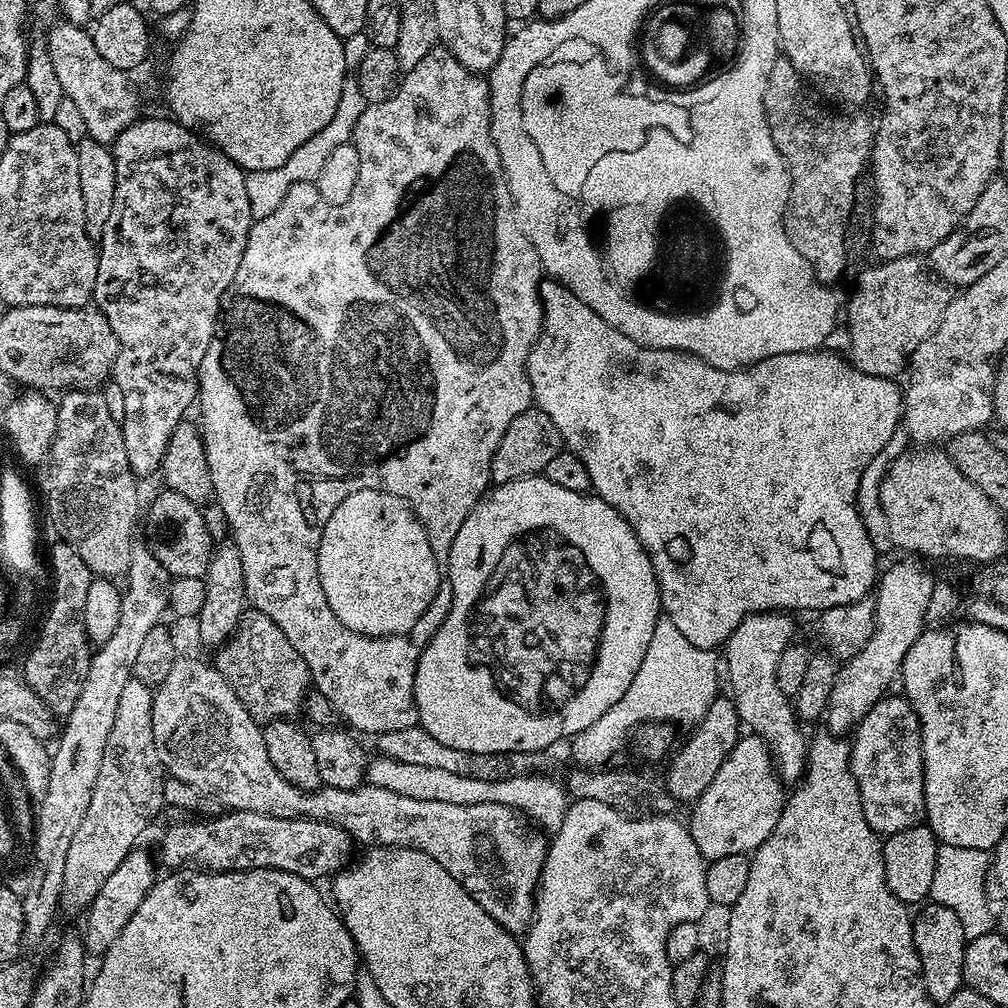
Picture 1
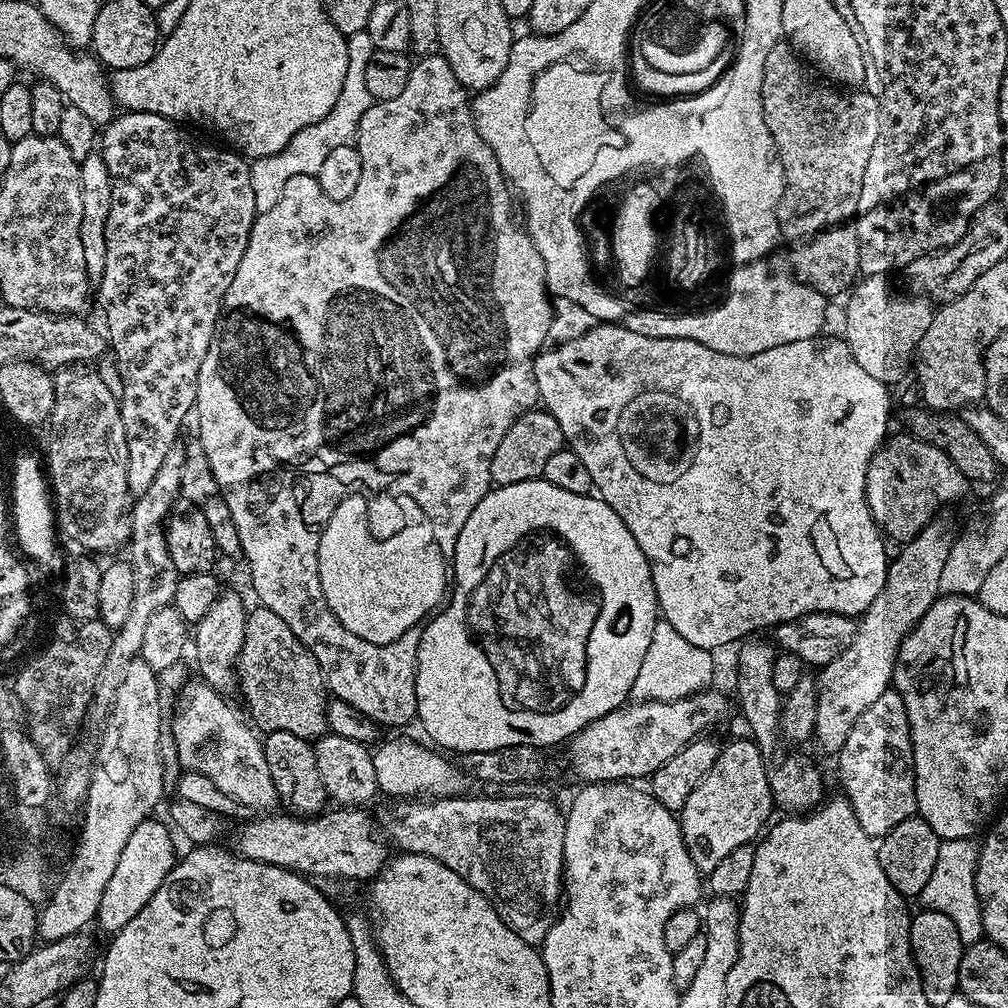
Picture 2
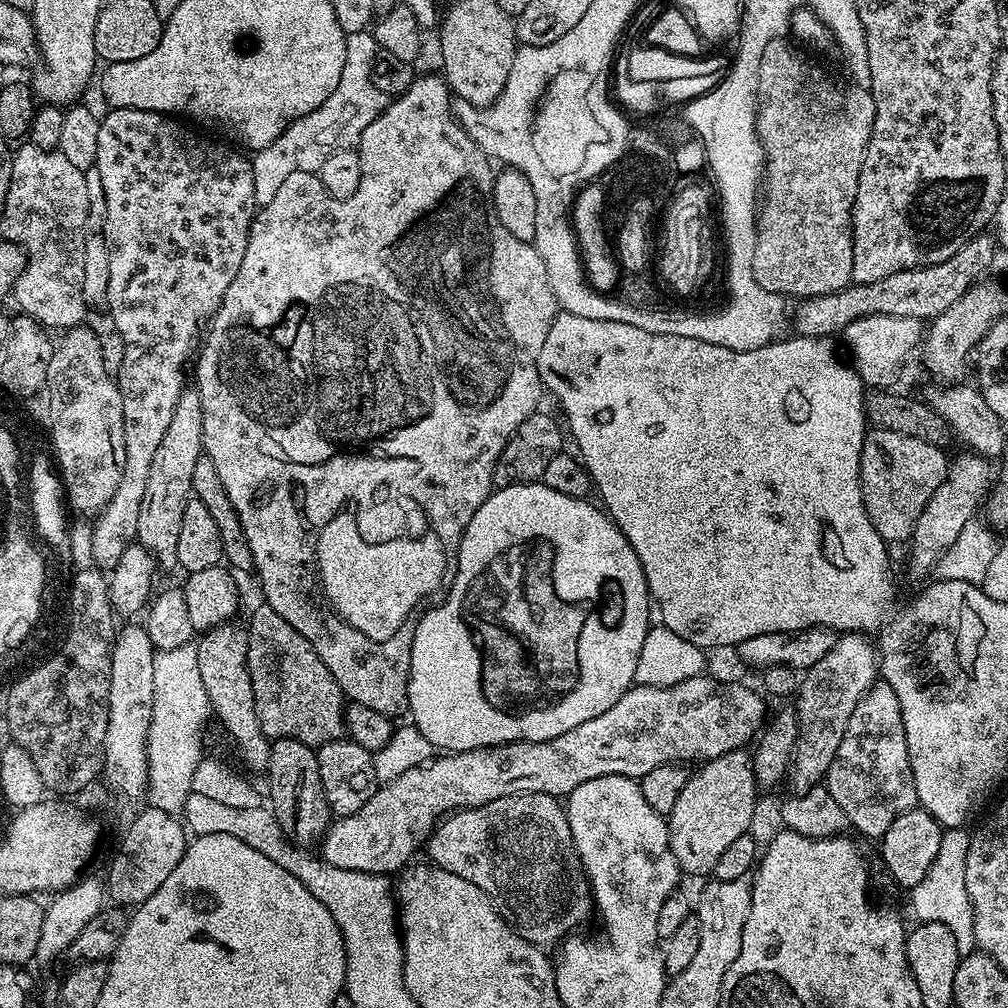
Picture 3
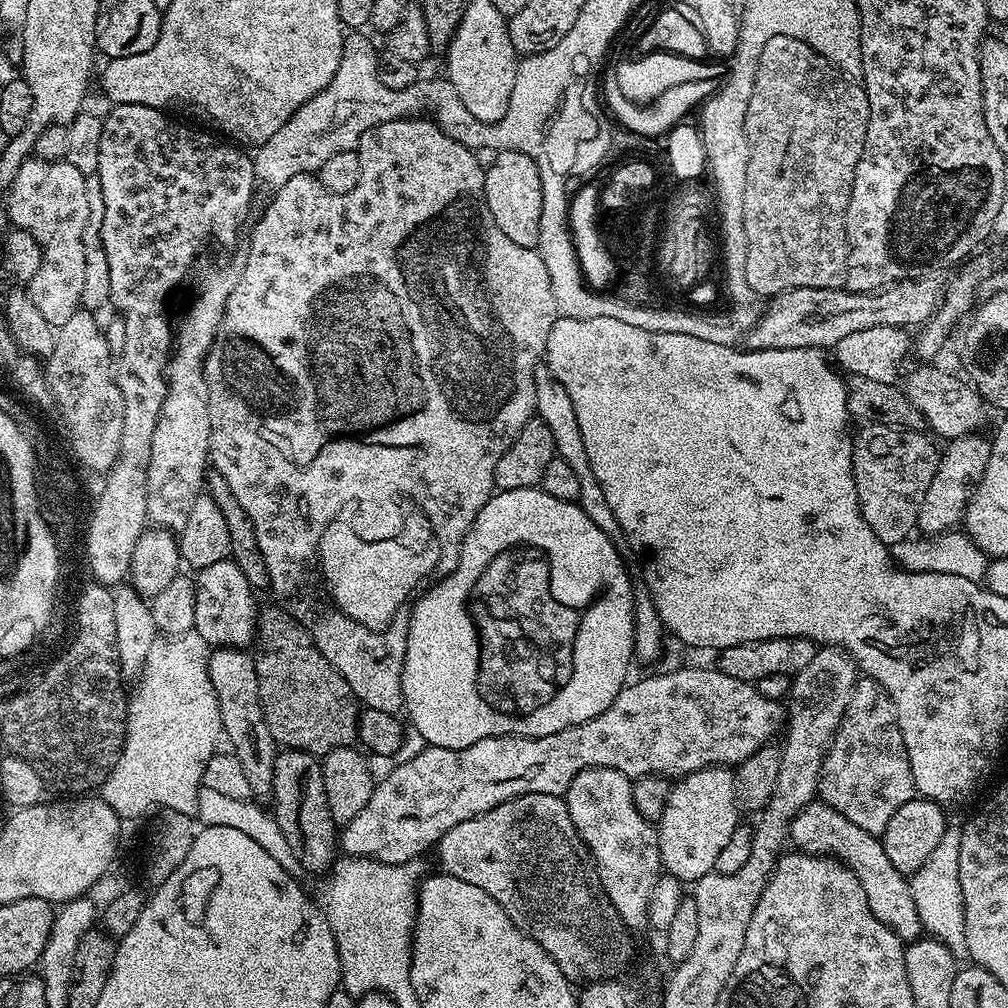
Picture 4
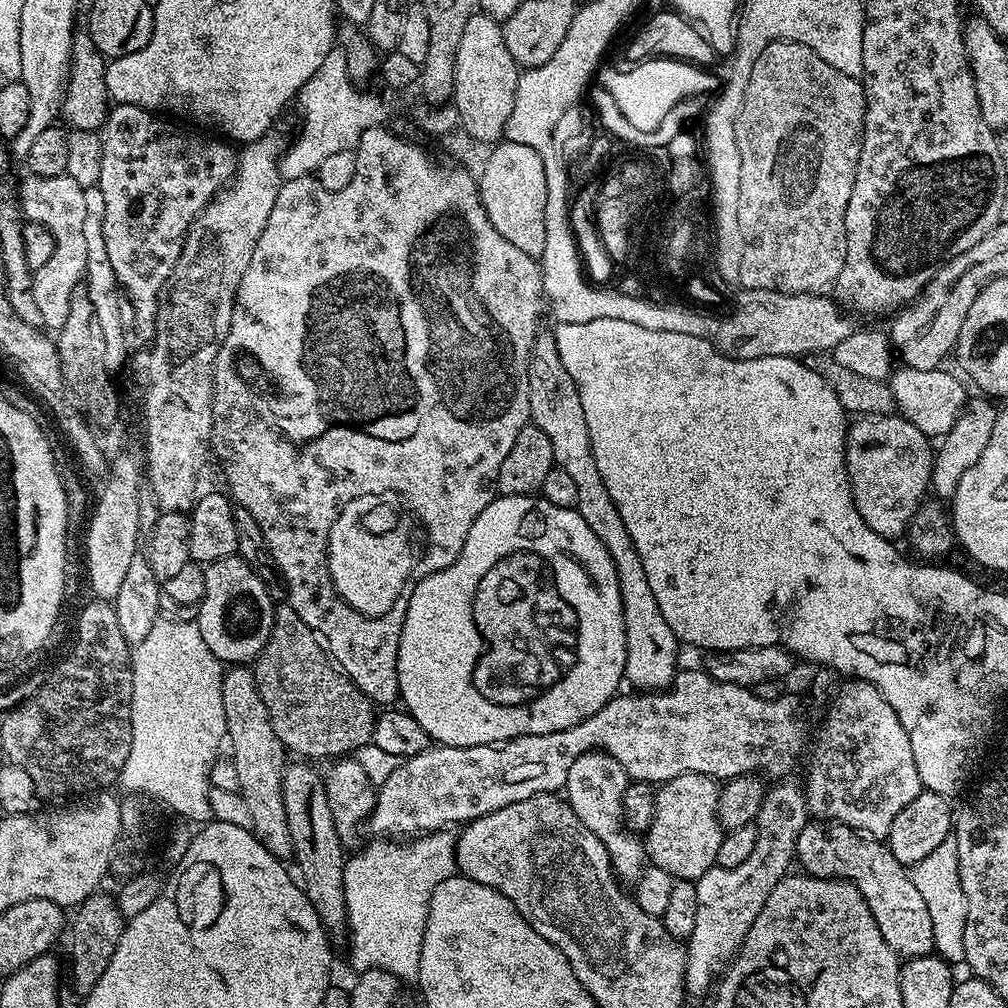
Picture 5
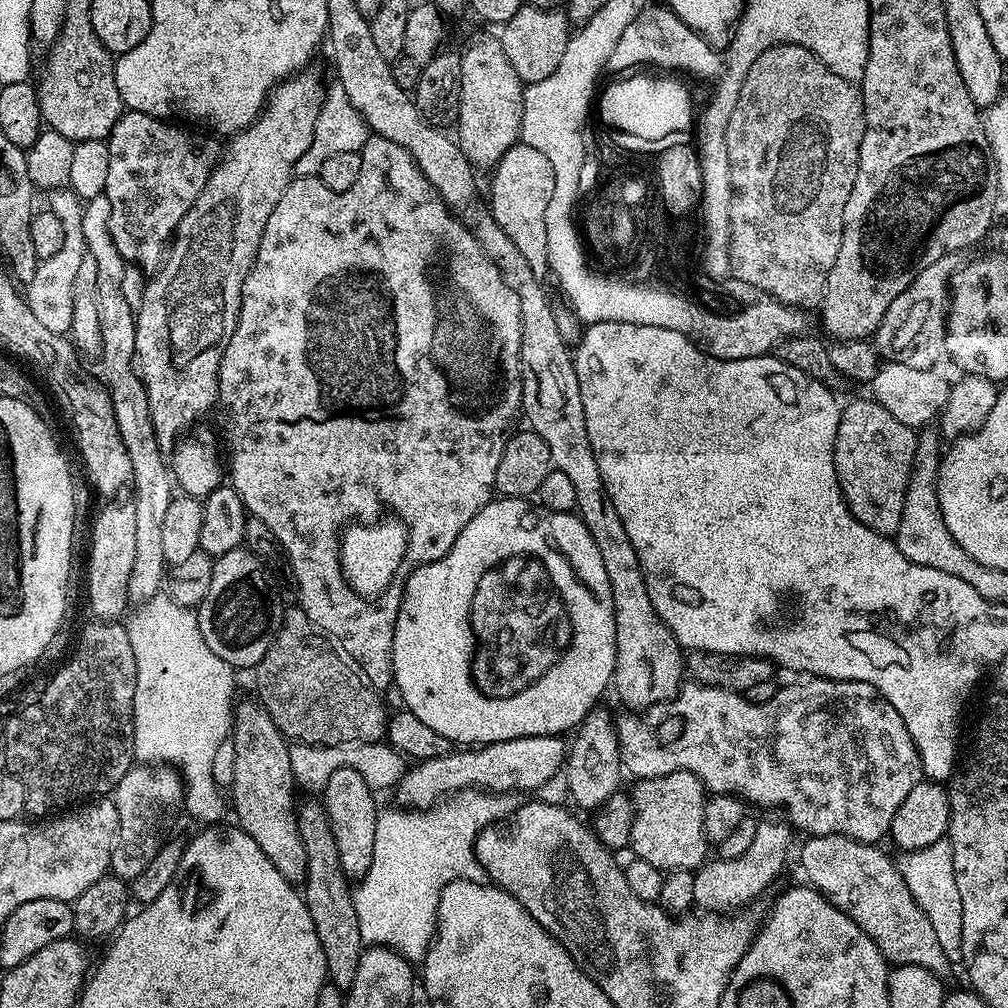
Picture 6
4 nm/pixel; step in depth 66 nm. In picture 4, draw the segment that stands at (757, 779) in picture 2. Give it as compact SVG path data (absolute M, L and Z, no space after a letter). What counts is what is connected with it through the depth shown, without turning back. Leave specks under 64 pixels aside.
M728 766L703 768L679 777L669 787L666 810L658 821L660 864L667 875L682 882L701 880L726 847L730 834L741 823L736 803L736 777Z

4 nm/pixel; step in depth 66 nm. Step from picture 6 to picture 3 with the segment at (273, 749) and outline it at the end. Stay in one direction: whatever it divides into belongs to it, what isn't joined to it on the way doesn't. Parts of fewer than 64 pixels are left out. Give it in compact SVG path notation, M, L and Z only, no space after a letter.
M236 622L220 624L203 633L194 645L197 650L199 673L215 719L220 719L225 730L232 735L241 758L254 771L263 773L268 767L272 745L262 726L258 726L258 714L254 710L254 688L250 686L248 669L247 631L241 625L239 628Z

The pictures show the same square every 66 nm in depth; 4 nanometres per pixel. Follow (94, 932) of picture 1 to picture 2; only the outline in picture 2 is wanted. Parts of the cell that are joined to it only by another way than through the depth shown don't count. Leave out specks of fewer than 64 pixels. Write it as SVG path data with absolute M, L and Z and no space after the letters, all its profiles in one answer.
M157 818L143 820L130 834L130 839L126 842L126 847L122 849L122 854L118 857L118 867L114 870L114 875L110 877L110 882L106 886L106 891L102 893L102 903L98 906L98 914L95 923L100 924L100 928L107 934L115 934L130 922L154 898L158 886L166 882L170 870L174 867L178 859L178 851L172 845L172 836L169 825L164 824Z

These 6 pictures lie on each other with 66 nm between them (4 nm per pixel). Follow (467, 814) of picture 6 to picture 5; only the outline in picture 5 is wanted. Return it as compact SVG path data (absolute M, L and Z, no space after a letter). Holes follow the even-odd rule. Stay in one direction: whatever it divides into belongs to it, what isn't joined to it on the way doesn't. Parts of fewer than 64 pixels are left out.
M448 830L430 832L415 837L411 841L412 848L396 848L397 841L392 838L373 841L364 848L368 856L349 855L344 861L348 956L357 973L380 968L394 974L401 982L412 982L416 980L422 958L429 894L436 885L458 872L456 836ZM420 852L425 852L424 860ZM416 888L420 893L416 893Z

